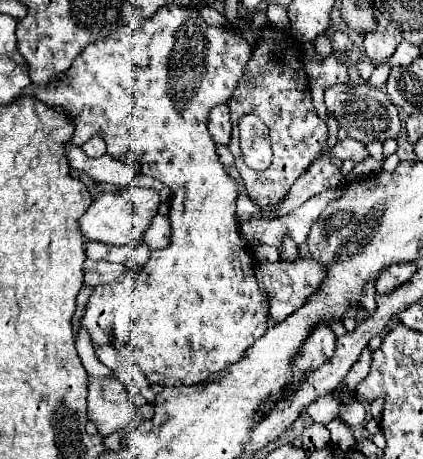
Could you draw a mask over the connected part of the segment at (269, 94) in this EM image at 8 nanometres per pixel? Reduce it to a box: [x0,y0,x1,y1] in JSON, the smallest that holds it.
[229,28,327,210]

